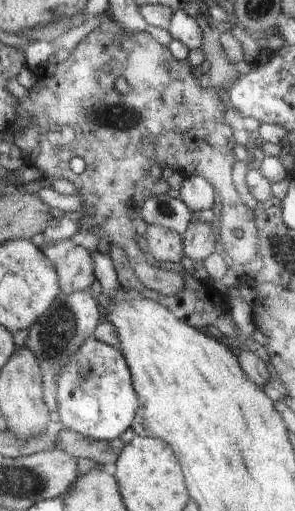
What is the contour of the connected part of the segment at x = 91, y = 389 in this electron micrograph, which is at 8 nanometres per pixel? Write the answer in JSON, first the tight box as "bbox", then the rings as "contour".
{"bbox":[56,339,139,441],"contour":[[[87,339],[74,356],[56,376],[57,408],[59,421],[57,427],[65,428],[70,435],[89,437],[98,441],[112,441],[131,426],[133,416],[139,408],[129,367],[120,349],[98,341]]]}

